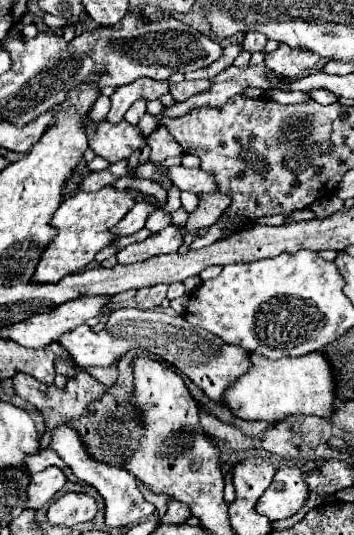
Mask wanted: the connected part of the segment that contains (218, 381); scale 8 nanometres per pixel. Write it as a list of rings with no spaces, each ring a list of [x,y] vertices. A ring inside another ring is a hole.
[[[114,309],[102,331],[92,331],[88,325],[78,325],[78,329],[62,333],[62,337],[58,337],[58,343],[80,367],[110,367],[112,363],[122,361],[130,351],[136,351],[138,355],[156,355],[158,359],[174,365],[212,401],[222,401],[222,393],[226,391],[226,387],[250,369],[248,351],[244,351],[242,347],[226,345],[219,337],[190,325],[184,317],[168,315],[158,309]]]

